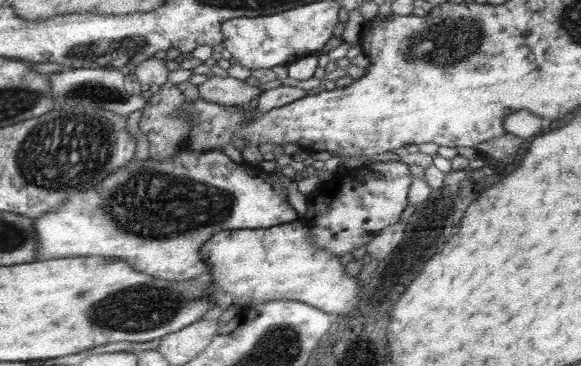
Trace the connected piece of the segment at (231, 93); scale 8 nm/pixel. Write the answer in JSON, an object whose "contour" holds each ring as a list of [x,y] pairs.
{"contour":[[[269,72],[257,74],[259,83],[253,87],[245,83],[245,81],[229,76],[219,77],[209,74],[205,82],[197,85],[198,96],[201,96],[202,100],[212,103],[241,107],[261,94],[263,90],[260,90],[260,88],[263,87],[263,82],[268,82],[270,78],[275,80],[273,72],[271,75]]]}

